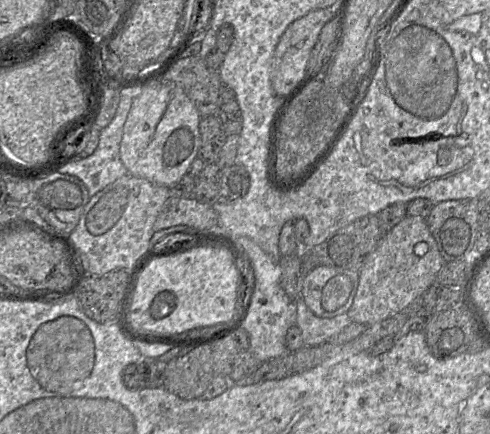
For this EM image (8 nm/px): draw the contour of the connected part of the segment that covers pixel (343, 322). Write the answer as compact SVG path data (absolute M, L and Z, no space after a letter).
M302 297L296 299L296 325L302 333L304 347L313 347L329 342L352 321L347 313L332 317L318 317L307 307Z

